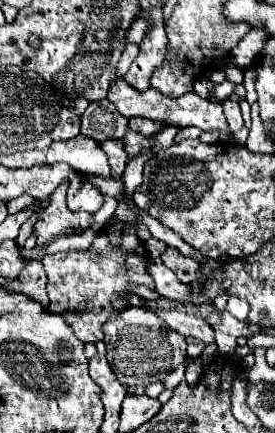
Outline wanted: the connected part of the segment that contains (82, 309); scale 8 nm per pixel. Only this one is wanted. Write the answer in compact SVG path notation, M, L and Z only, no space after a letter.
M117 206L117 222L109 224L101 234L95 238L91 250L87 252L57 252L47 254L43 258L43 268L49 276L47 292L49 292L49 312L65 316L65 322L73 328L75 336L81 342L97 342L103 340L101 324L109 316L107 308L113 304L117 308L123 308L125 304L119 302L123 294L127 294L127 284L145 284L153 288L153 280L147 276L147 270L143 270L143 260L147 258L145 244L135 236L135 228L139 220L123 206Z

